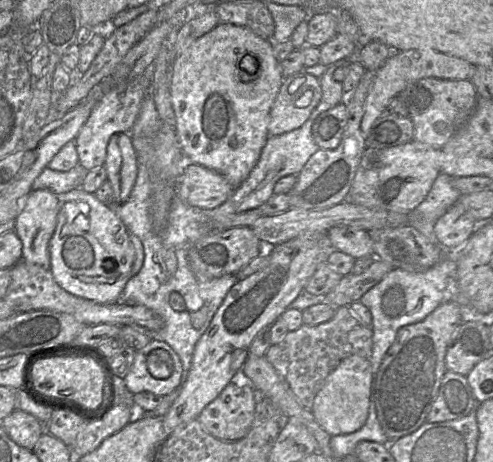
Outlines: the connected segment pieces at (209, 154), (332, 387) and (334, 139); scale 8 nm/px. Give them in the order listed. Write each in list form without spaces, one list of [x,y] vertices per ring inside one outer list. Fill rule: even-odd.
[[[219,23],[176,56],[172,66],[170,95],[178,144],[188,163],[221,173],[235,188],[248,178],[270,136],[270,110],[284,80],[280,62],[273,54],[273,40],[263,39],[249,28],[231,23]],[[245,55],[251,55],[258,61],[258,73],[247,74],[240,68],[240,61]]]
[[[351,355],[327,377],[316,395],[311,412],[320,427],[330,436],[351,434],[366,422],[374,375],[370,359]]]
[[[345,102],[322,112],[312,125],[312,135],[320,149],[335,149],[341,142],[347,123],[348,110]]]

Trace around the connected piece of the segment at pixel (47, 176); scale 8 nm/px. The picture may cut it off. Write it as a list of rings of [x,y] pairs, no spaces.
[[[81,165],[68,172],[55,171],[45,168],[34,180],[32,190],[46,189],[57,195],[81,188],[88,170]]]

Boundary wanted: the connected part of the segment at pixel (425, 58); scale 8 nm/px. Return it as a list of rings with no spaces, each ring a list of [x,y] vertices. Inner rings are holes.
[[[431,48],[393,51],[376,70],[376,76],[368,92],[365,111],[360,124],[362,133],[369,133],[372,124],[381,115],[390,101],[411,82],[429,77],[448,80],[470,80],[474,69],[475,66],[464,59],[447,55]]]

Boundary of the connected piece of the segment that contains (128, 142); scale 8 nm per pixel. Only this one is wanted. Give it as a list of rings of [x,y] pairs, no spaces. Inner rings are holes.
[[[117,133],[110,138],[103,166],[114,191],[113,202],[127,202],[138,176],[138,157],[129,133]]]

